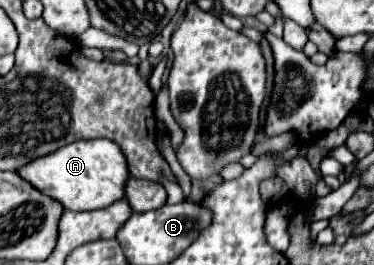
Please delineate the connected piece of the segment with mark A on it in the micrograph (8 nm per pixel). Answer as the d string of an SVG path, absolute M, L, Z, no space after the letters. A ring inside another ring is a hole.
M88 140L62 146L44 158L32 160L28 166L20 166L16 174L20 174L20 178L40 190L44 196L60 202L64 210L72 212L106 208L124 198L124 184L130 176L124 154L114 146L114 142L108 140Z

